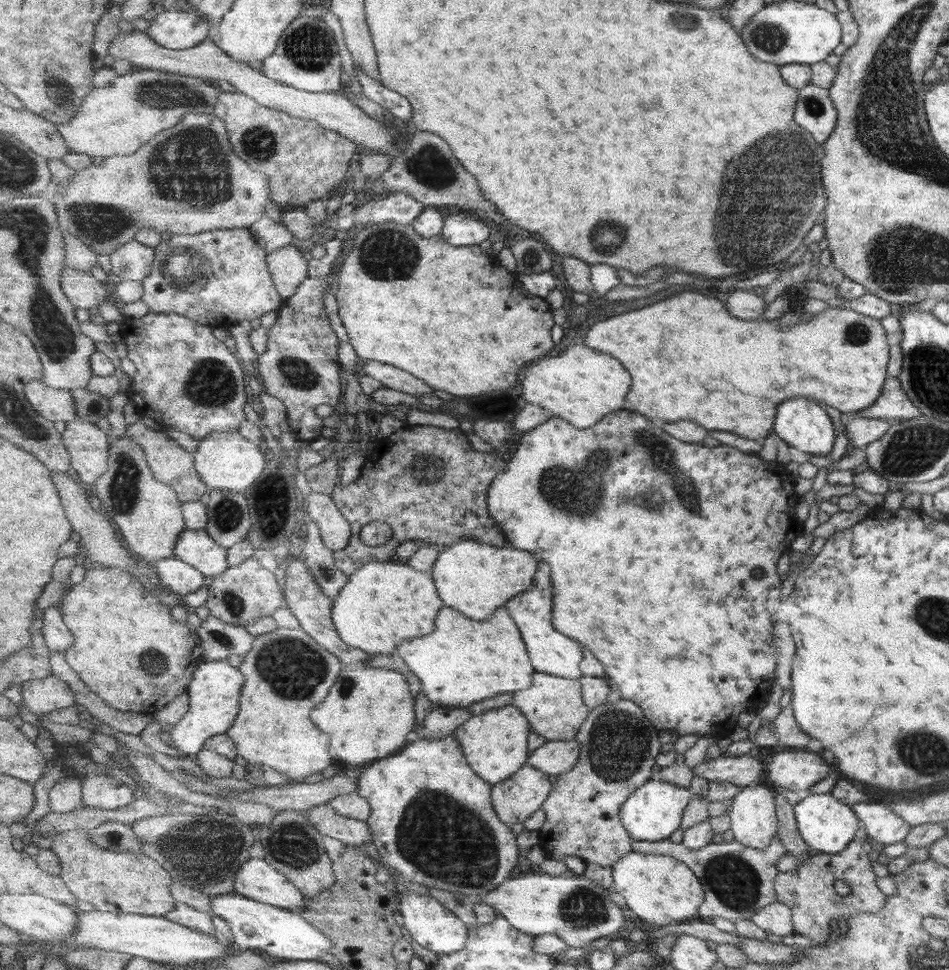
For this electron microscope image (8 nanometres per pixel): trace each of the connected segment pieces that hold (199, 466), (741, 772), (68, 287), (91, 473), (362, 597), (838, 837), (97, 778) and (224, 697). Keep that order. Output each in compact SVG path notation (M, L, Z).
M213 431L198 443L194 453L196 469L210 490L245 493L267 468L268 460L263 447L251 442L239 431Z
M749 754L741 757L723 755L693 766L692 773L693 776L701 776L707 781L716 780L743 787L756 784L763 770L763 764L757 758L751 758Z
M69 265L63 269L63 291L77 309L99 307L107 298L103 281L99 282L90 271Z
M77 418L66 423L62 437L72 458L72 468L83 483L94 485L110 465L107 433L95 423Z
M370 562L364 564L341 589L339 596L334 600L335 627L341 639L351 647L359 648L371 656L392 655L397 653L399 644L403 640L411 640L417 636L433 634L435 620L445 603L439 596L438 586L431 573L424 573L411 567L407 562Z
M809 793L792 807L799 836L809 848L823 854L837 854L843 850L859 826L858 818L849 805L843 804L829 793Z
M87 775L82 789L84 805L91 808L115 810L135 800L129 785L109 775Z
M227 660L199 665L187 691L190 695L190 709L167 736L171 744L185 756L194 758L204 749L206 740L218 734L225 734L234 725L240 713L245 677L239 667L231 666Z

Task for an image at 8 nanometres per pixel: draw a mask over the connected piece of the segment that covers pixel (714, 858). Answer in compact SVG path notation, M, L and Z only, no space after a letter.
M774 834L765 848L743 846L735 839L725 843L711 843L697 850L685 846L683 842L675 843L668 839L659 842L634 840L634 851L641 854L666 854L687 863L693 873L701 880L707 896L699 906L701 918L723 918L735 922L738 918L749 919L755 912L776 902L773 879L778 873L776 862L787 853L781 841Z

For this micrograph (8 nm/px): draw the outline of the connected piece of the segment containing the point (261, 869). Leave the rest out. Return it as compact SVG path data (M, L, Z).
M261 858L244 862L234 882L234 890L257 900L289 911L303 908L306 896L278 868Z

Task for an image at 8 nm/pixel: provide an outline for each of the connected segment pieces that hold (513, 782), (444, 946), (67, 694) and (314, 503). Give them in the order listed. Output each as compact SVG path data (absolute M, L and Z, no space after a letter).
M527 763L510 780L493 785L491 798L504 823L519 824L542 808L553 789L549 774Z
M407 892L407 895L399 896L398 908L404 920L404 927L411 934L416 946L427 948L437 954L458 953L466 948L469 937L466 922L431 894L417 895Z
M57 675L20 683L23 703L36 715L47 715L57 709L75 707L77 698Z
M311 490L307 497L308 505L304 505L310 518L319 525L322 539L332 551L336 552L348 548L352 537L351 522L343 516L342 510L338 509L336 501L331 494L317 494Z

